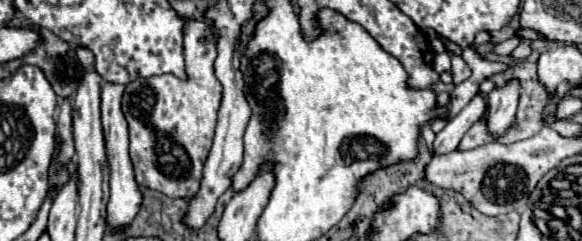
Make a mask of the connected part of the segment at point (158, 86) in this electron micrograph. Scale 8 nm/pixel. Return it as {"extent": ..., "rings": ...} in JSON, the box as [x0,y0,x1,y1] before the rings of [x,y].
{"extent":[122,19,222,199],"rings":[[[184,19],[184,61],[186,61],[186,79],[178,79],[170,73],[146,77],[146,79],[140,77],[126,85],[122,99],[122,111],[130,127],[130,159],[134,165],[136,181],[140,187],[160,191],[172,199],[176,197],[190,199],[198,191],[202,165],[208,157],[214,139],[222,85],[214,73],[216,35],[212,33],[212,27],[208,23],[196,19]]]}

